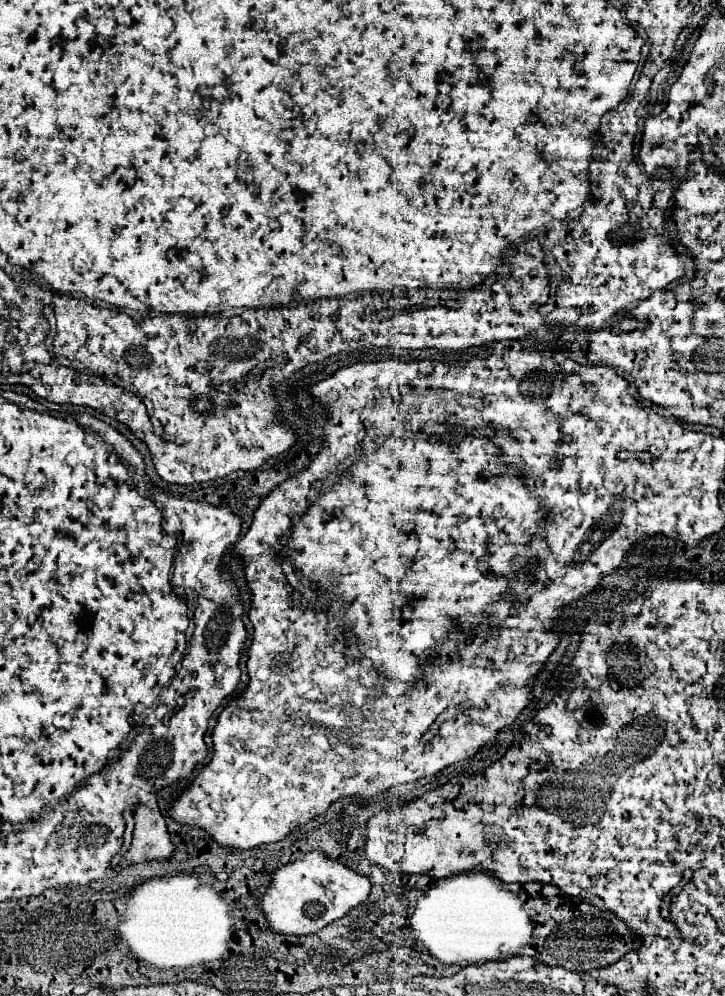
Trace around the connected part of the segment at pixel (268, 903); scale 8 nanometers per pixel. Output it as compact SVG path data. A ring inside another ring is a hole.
M307 852L293 864L281 866L273 872L273 882L261 898L261 908L267 916L269 928L281 934L315 934L327 924L343 918L355 906L363 904L371 892L369 878L325 858L321 852Z

